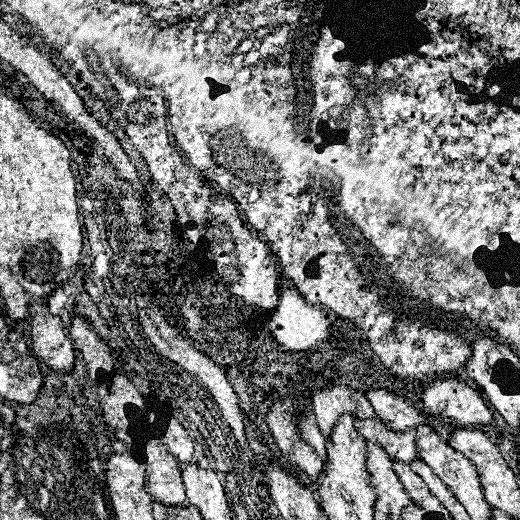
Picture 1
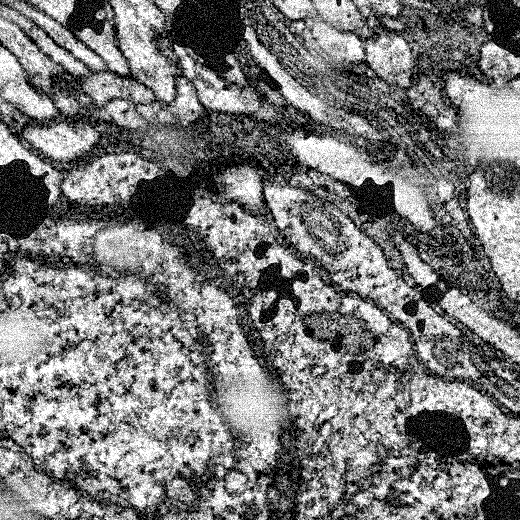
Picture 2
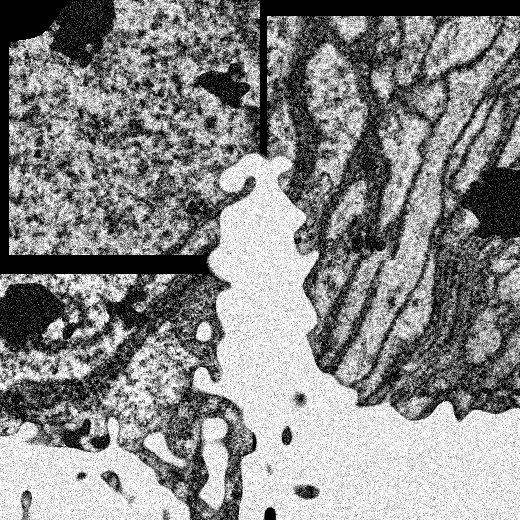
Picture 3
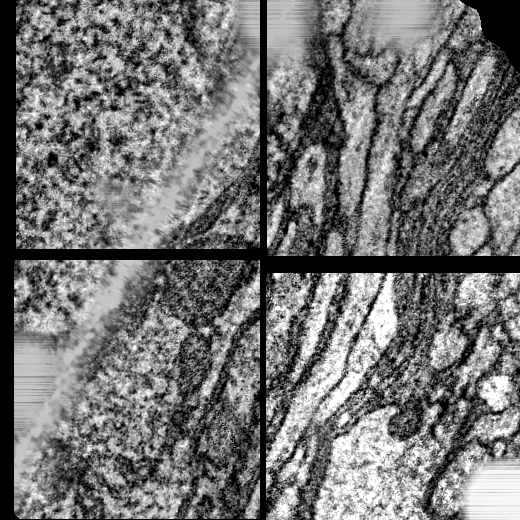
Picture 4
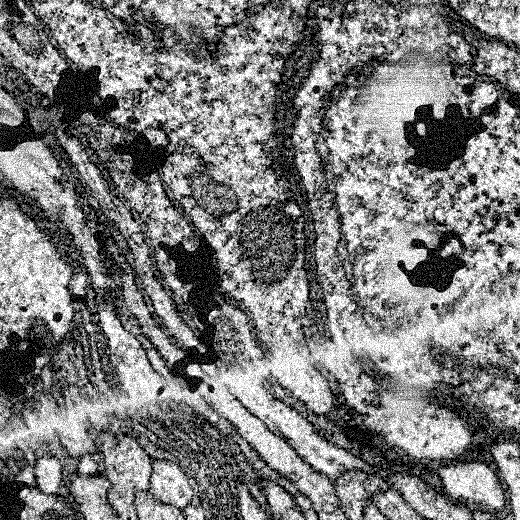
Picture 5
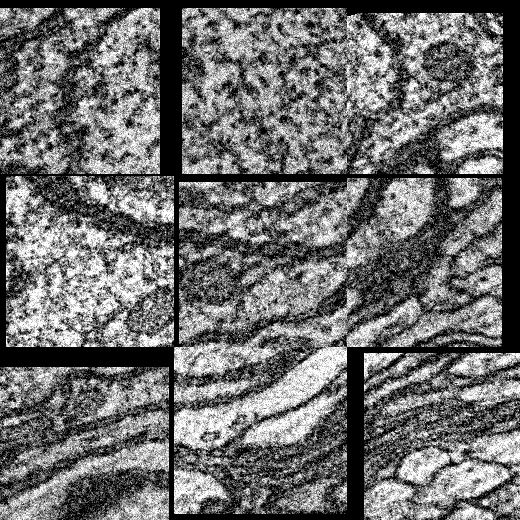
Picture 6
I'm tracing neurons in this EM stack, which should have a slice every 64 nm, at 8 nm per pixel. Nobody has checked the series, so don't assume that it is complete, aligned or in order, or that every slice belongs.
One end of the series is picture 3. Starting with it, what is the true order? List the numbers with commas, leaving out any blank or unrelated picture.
3, 4, 5, 6, 2, 1

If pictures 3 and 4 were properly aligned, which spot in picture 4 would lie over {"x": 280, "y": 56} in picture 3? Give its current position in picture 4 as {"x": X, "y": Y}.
{"x": 235, "y": 32}

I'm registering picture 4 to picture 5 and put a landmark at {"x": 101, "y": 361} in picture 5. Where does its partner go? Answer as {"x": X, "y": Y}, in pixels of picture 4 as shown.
{"x": 386, "y": 365}

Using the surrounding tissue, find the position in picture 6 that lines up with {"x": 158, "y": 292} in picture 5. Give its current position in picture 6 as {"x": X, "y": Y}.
{"x": 220, "y": 386}

